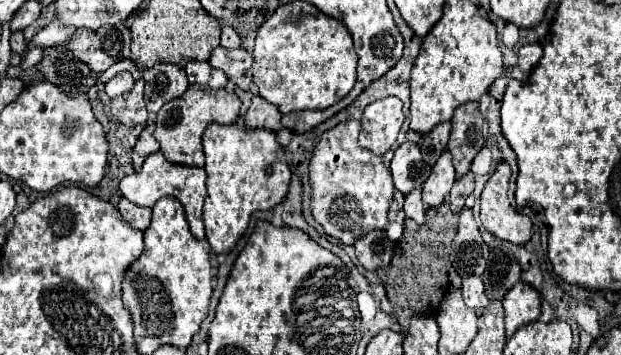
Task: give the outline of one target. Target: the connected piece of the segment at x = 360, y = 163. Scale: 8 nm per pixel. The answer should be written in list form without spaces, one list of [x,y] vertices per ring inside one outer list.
[[[348,120],[326,130],[310,158],[310,212],[314,220],[324,228],[326,236],[336,238],[340,244],[354,244],[358,238],[364,238],[370,230],[386,230],[388,208],[394,196],[394,180],[390,170],[384,166],[382,156],[376,156],[370,150],[358,146],[360,128],[362,124],[358,120]]]

